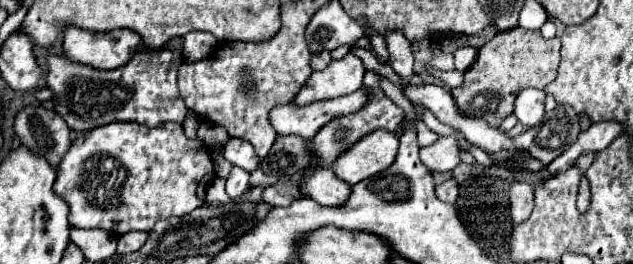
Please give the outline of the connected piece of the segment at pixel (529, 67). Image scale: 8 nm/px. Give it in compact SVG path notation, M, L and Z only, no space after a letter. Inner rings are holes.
M513 28L499 32L491 42L479 48L479 56L475 64L465 72L465 84L461 88L453 88L451 94L457 106L465 106L465 114L481 116L489 124L499 126L501 120L513 114L513 104L517 92L533 86L545 88L555 76L559 66L559 38L545 40L539 30L523 30Z

